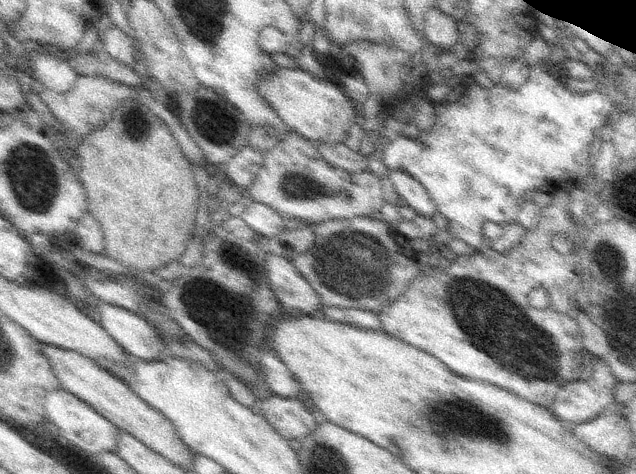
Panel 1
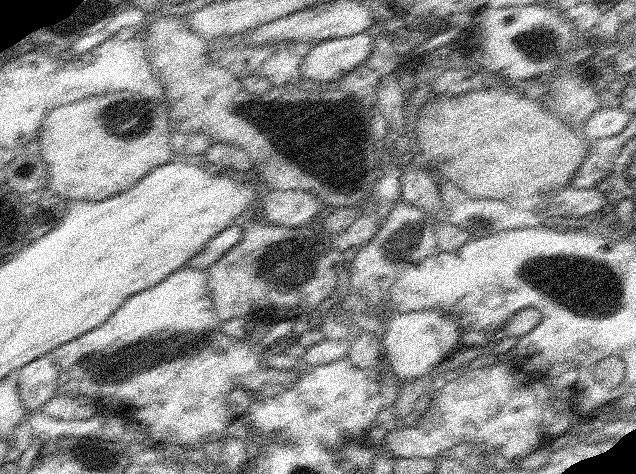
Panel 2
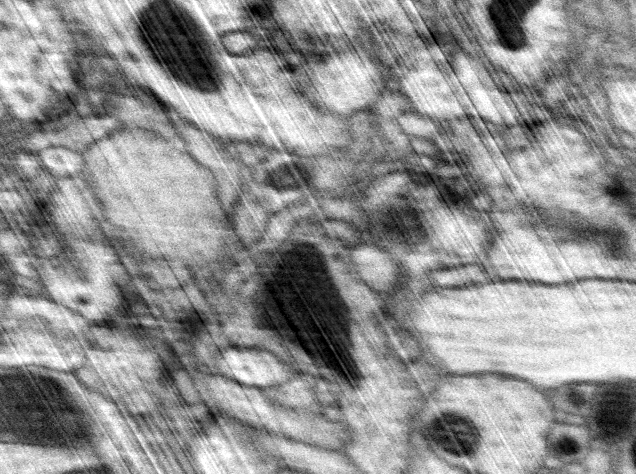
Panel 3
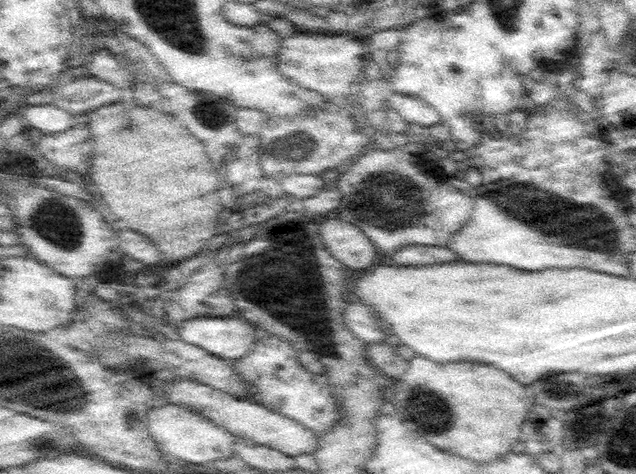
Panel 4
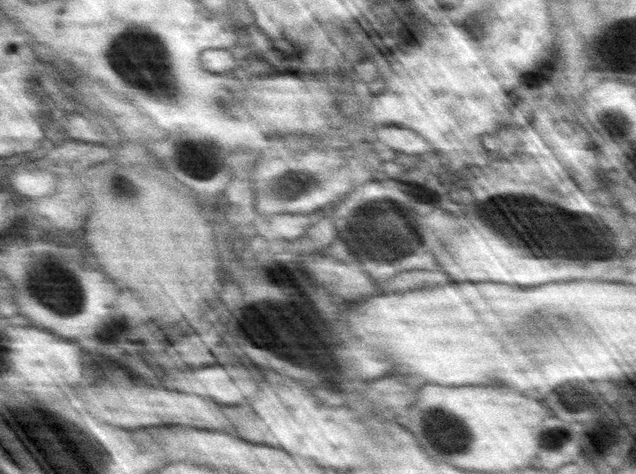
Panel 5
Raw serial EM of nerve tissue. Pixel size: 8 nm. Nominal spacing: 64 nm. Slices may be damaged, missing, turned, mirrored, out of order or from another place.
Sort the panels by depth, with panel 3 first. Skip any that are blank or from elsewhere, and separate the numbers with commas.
3, 2, 4, 5, 1

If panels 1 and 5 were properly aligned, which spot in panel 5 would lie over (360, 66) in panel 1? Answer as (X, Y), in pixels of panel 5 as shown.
(306, 47)

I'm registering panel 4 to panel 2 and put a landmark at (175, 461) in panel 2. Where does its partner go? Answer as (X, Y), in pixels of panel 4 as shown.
(600, 113)

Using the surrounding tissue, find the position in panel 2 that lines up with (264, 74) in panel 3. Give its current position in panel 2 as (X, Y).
(485, 309)

